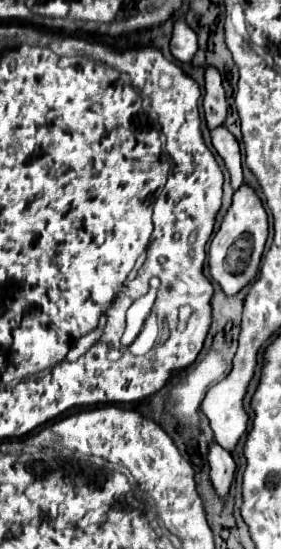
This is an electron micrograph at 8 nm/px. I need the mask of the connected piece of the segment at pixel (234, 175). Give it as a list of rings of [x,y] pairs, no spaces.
[[[217,127],[211,131],[213,147],[225,161],[225,167],[229,169],[231,175],[231,187],[237,191],[243,185],[243,173],[241,173],[241,153],[239,153],[239,143],[237,139],[229,133],[227,127]]]

